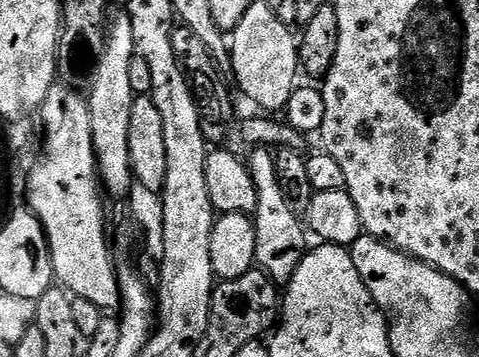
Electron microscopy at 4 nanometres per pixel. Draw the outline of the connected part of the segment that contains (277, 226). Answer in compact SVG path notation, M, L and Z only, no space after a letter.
M255 147L248 153L251 154L246 154L245 157L247 170L253 175L253 187L257 187L257 207L253 214L257 231L255 264L269 274L276 285L285 287L291 282L301 259L309 251L309 233L305 228L304 218L295 214L295 209L287 198L288 190L279 181L275 153L267 147Z

